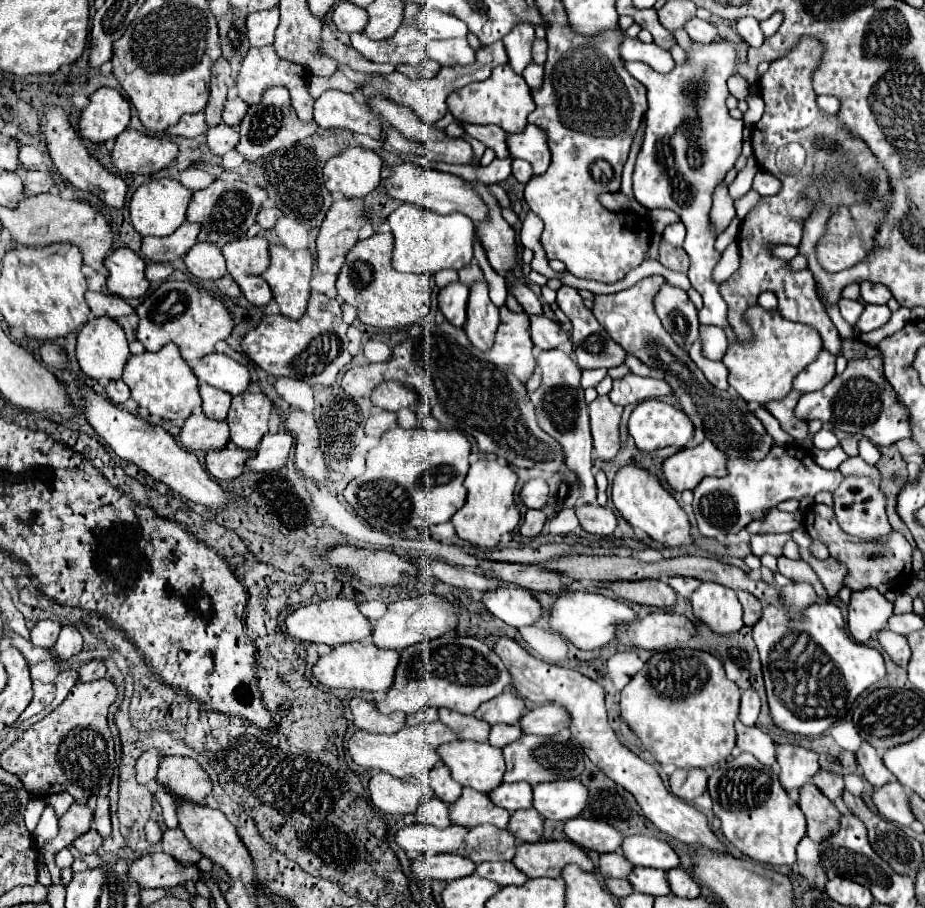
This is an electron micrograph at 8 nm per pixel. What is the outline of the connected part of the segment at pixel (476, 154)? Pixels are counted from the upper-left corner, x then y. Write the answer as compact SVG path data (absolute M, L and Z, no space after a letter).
M464 134L462 137L465 141L469 142L473 150L473 164L479 165L480 160L486 150L485 145L478 141L475 138L470 137L469 135Z

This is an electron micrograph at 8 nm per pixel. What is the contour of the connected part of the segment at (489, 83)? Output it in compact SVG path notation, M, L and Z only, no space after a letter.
M499 65L493 69L491 77L479 83L469 83L461 89L455 89L447 97L447 107L459 123L473 125L499 125L505 133L519 133L527 127L527 115L535 109L531 91L521 75L517 75L509 65Z

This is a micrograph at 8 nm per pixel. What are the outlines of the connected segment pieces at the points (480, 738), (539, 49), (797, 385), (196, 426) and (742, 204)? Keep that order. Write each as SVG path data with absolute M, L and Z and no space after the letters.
M439 709L439 721L447 725L457 735L457 739L477 741L477 743L485 743L491 729L489 723L475 719L473 715L461 715L449 709Z
M535 39L535 43L533 43L533 61L539 63L539 65L545 65L545 61L547 61L547 41Z
M823 349L811 365L807 365L793 381L793 389L799 393L813 393L823 389L835 377L835 357Z
M193 413L183 429L181 443L187 451L219 451L229 443L227 421L215 421L205 417L203 413Z
M751 189L747 195L743 195L741 199L737 199L737 201L735 201L737 217L743 219L743 217L745 217L745 215L747 215L747 213L749 213L757 203L759 203L759 199L761 199L761 195L759 195L757 191L753 191L753 189Z

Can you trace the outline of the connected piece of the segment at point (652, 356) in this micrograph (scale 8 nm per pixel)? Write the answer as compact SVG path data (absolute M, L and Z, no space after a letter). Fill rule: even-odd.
M651 275L615 295L597 295L593 313L615 343L619 343L627 353L639 357L645 365L653 369L657 367L663 373L663 379L671 385L673 395L681 403L681 409L689 415L693 425L717 445L717 449L721 449L729 459L747 457L751 461L761 461L761 457L765 457L773 447L773 437L765 431L763 423L745 407L745 401L733 401L729 391L717 389L715 393L715 387L705 379L701 369L679 345L675 345L671 335L663 329L651 303L653 295L663 283L665 279L661 275Z

